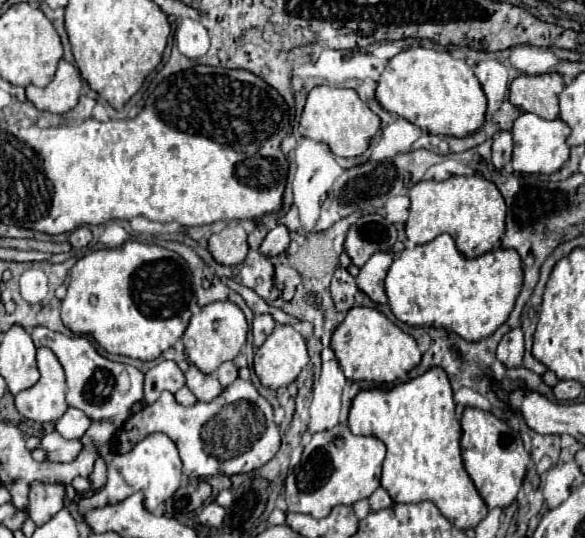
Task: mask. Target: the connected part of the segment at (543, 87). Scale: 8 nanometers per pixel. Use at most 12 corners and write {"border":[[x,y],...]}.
{"border":[[561,74],[517,76],[509,102],[523,112],[559,116]]}

